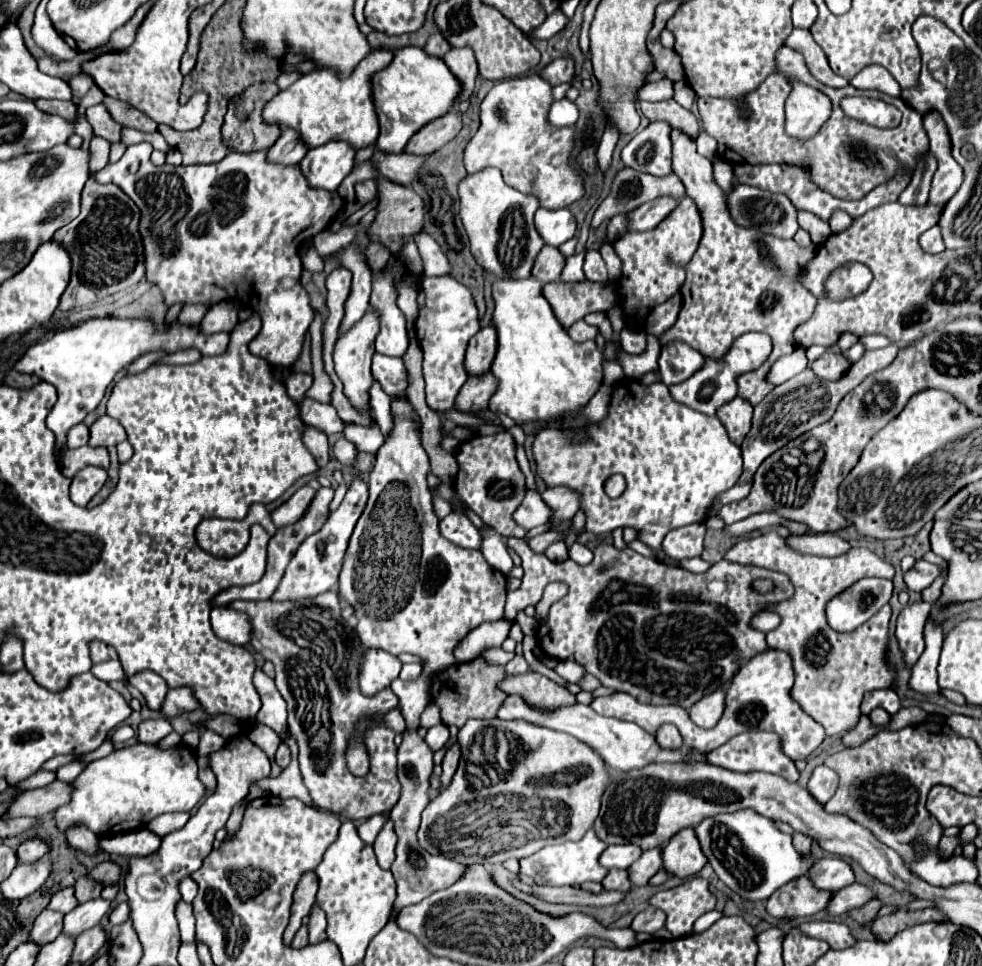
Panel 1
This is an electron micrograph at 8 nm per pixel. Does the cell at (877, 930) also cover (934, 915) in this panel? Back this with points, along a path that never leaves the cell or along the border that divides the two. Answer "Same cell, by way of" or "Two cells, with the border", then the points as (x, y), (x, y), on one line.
Same cell, by way of (906, 919)

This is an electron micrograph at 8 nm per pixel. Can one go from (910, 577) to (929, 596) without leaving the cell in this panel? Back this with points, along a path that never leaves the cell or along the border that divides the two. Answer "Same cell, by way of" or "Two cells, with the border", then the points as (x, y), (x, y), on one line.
Two cells, with the border (922, 593), (922, 591), (931, 586), (932, 583), (936, 579), (938, 579), (939, 575), (941, 575), (943, 572)

